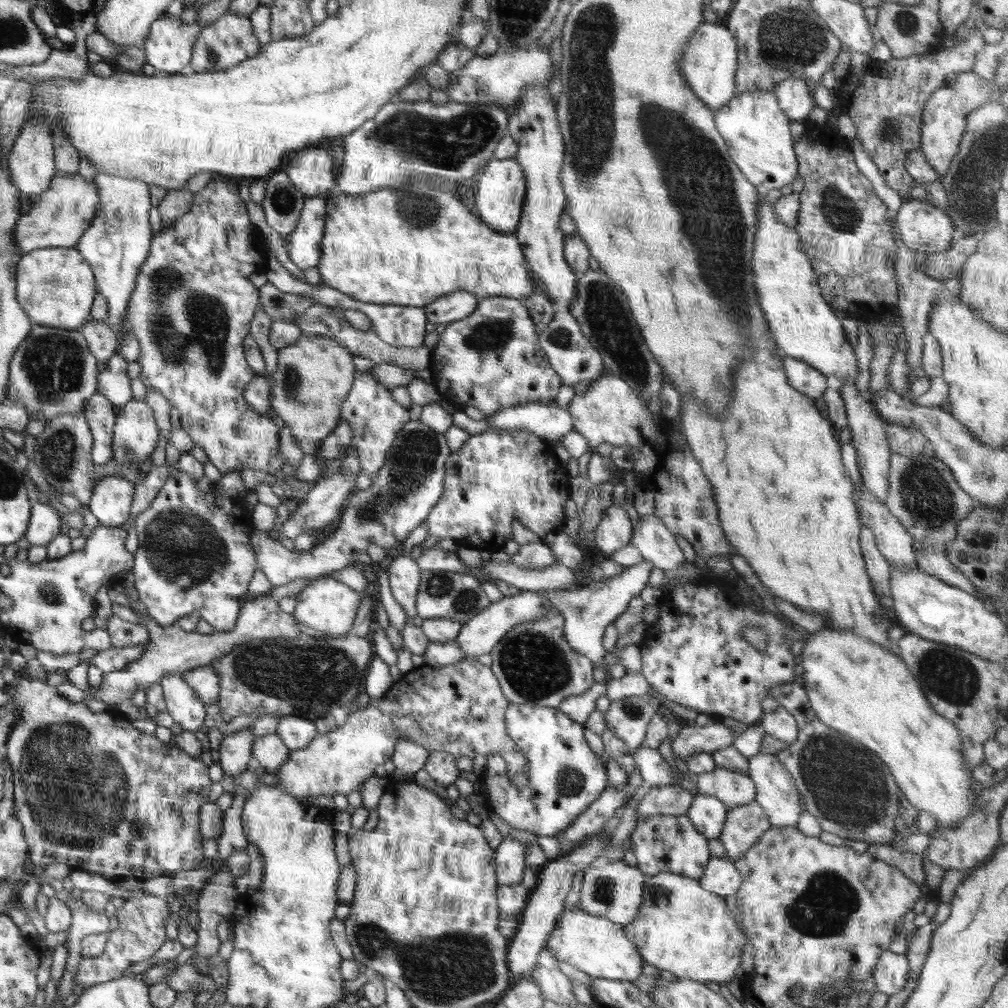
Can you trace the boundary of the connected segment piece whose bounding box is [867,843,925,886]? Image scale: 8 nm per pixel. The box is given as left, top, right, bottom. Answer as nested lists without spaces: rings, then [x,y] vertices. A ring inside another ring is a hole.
[[[880,843],[869,845],[867,852],[874,858],[895,866],[915,883],[924,886],[925,874],[920,856]]]

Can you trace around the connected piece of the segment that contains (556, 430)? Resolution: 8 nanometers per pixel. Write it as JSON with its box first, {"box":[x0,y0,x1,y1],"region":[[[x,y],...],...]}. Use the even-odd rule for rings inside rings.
{"box":[485,401,574,443],"region":[[[555,401],[508,407],[485,419],[489,422],[490,430],[526,430],[551,443],[558,442],[564,434],[574,431],[569,410]]]}

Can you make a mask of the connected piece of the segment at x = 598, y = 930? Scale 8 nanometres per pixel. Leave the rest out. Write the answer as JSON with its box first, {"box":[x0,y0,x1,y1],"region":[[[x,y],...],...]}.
{"box":[545,911,642,983],"region":[[[574,911],[560,914],[545,947],[556,956],[559,963],[570,964],[591,977],[633,983],[642,975],[642,957],[636,952],[636,946],[632,944],[626,930],[622,925],[600,916]]]}

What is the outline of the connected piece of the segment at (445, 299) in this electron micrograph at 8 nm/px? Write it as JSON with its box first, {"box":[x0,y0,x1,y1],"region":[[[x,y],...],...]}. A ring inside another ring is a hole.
{"box":[425,290,479,324],"region":[[[464,290],[453,292],[427,304],[425,310],[428,324],[450,324],[468,316],[478,304],[479,299]]]}

